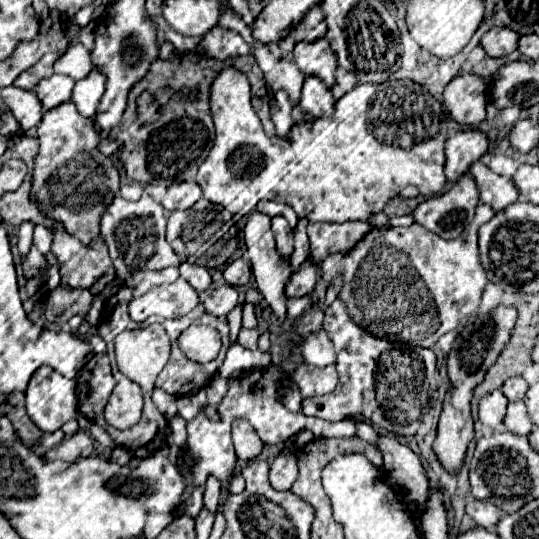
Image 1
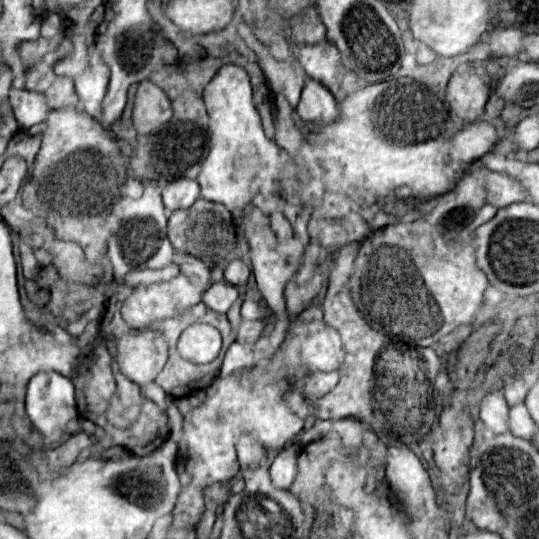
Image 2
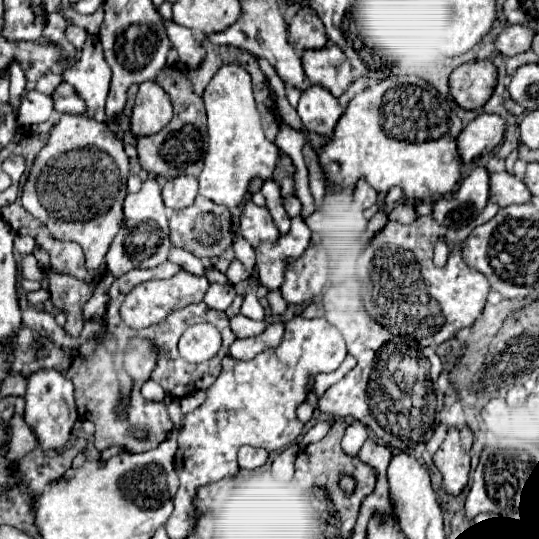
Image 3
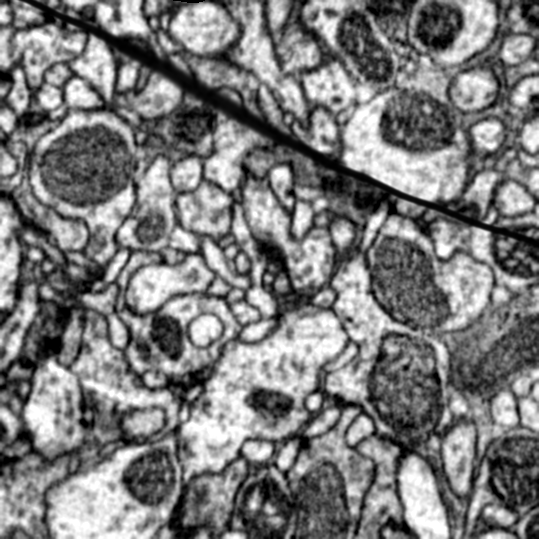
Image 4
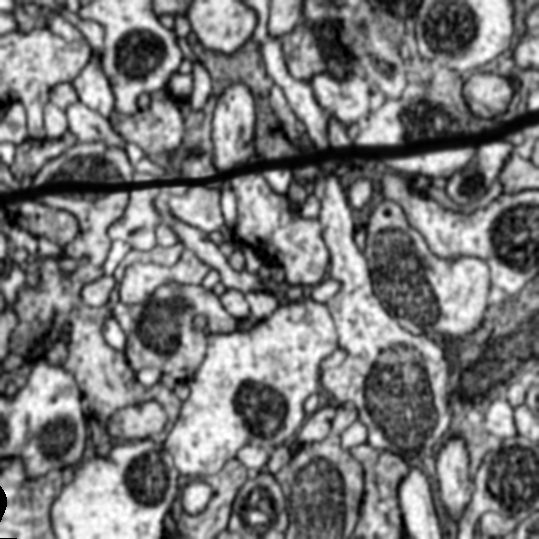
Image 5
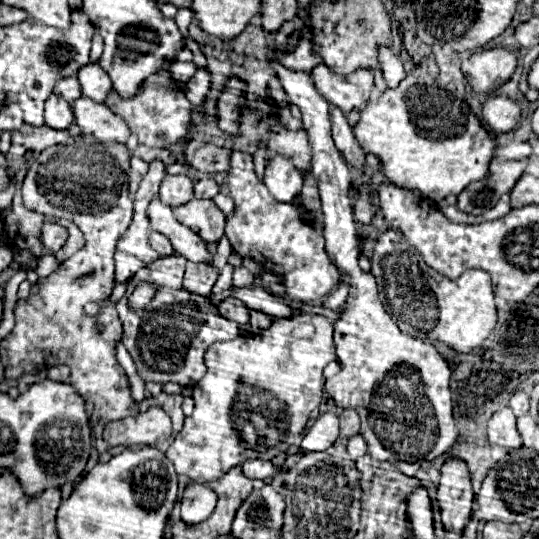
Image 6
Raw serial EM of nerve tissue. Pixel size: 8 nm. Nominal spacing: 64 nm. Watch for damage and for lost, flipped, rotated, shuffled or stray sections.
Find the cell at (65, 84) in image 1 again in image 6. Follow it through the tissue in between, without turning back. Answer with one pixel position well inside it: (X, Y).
(94, 118)

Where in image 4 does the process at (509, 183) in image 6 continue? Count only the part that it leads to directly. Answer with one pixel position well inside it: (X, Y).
(479, 198)

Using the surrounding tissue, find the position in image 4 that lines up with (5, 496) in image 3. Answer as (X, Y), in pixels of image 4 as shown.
(6, 493)

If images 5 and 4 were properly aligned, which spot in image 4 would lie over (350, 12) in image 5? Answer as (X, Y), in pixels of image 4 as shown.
(344, 13)

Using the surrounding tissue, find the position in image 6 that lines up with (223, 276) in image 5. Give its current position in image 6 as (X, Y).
(226, 290)

